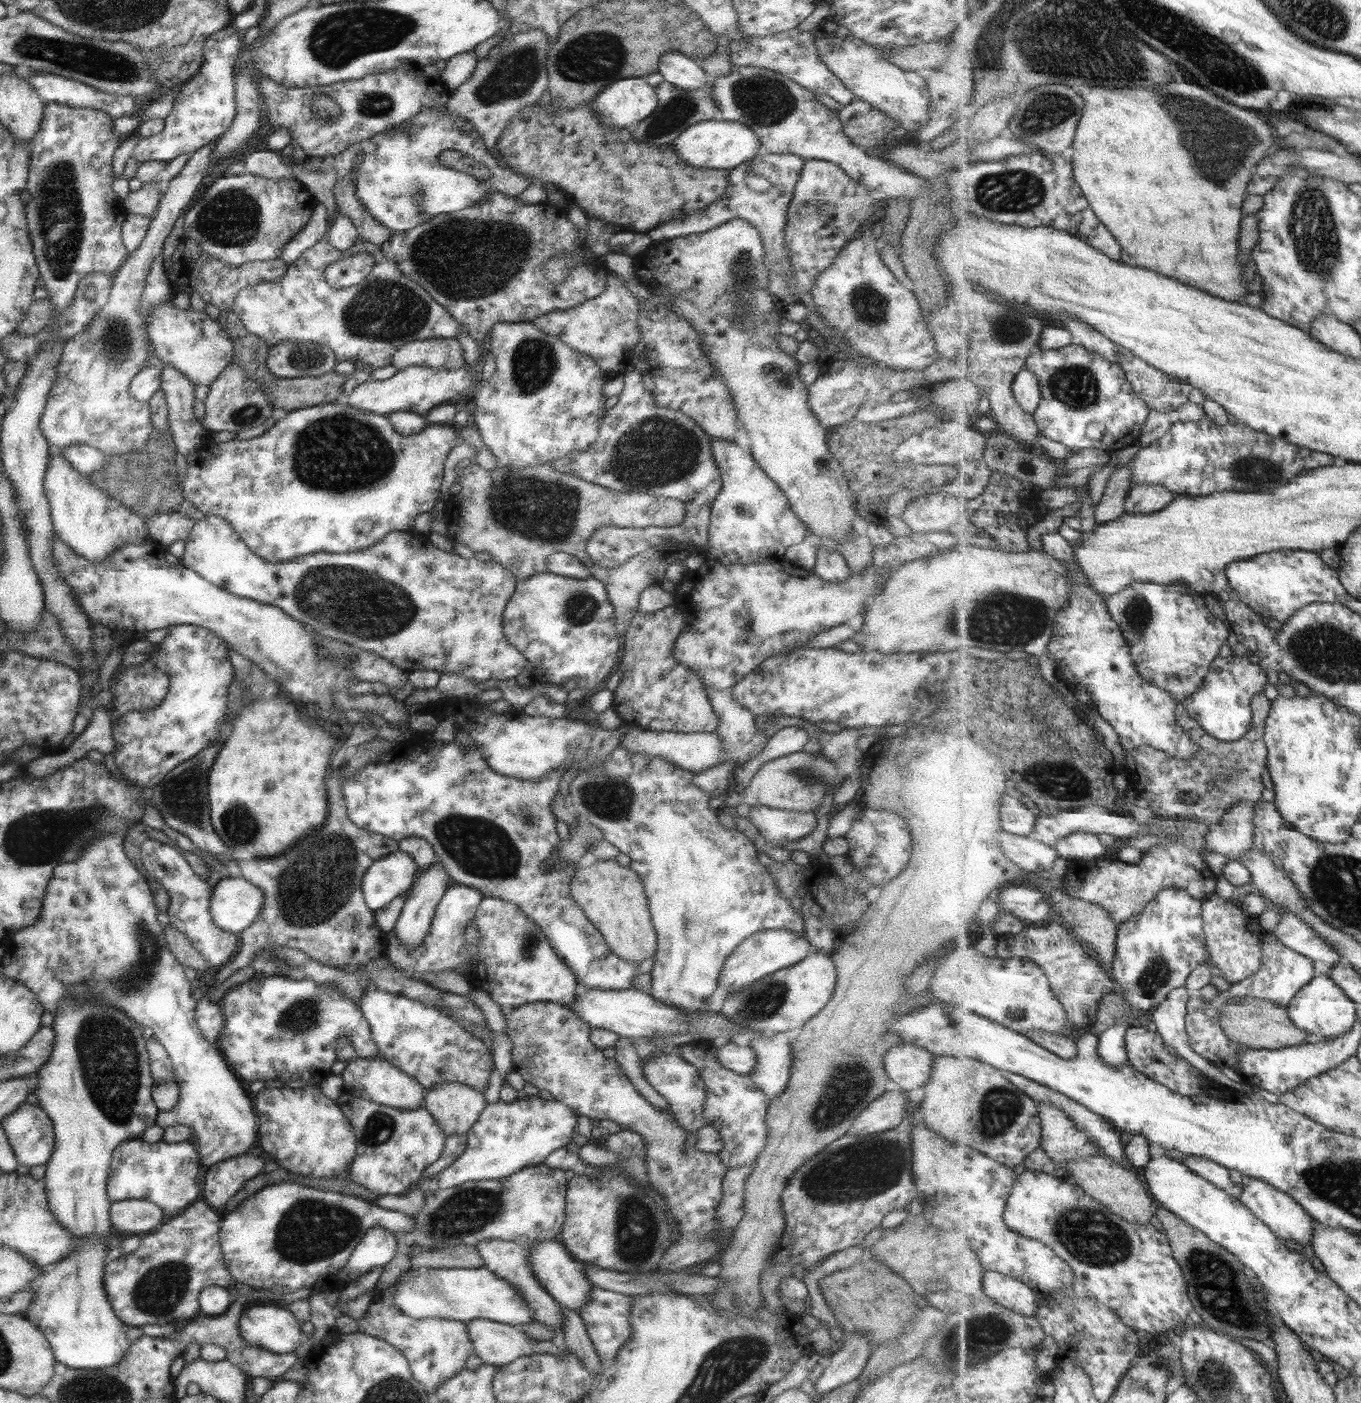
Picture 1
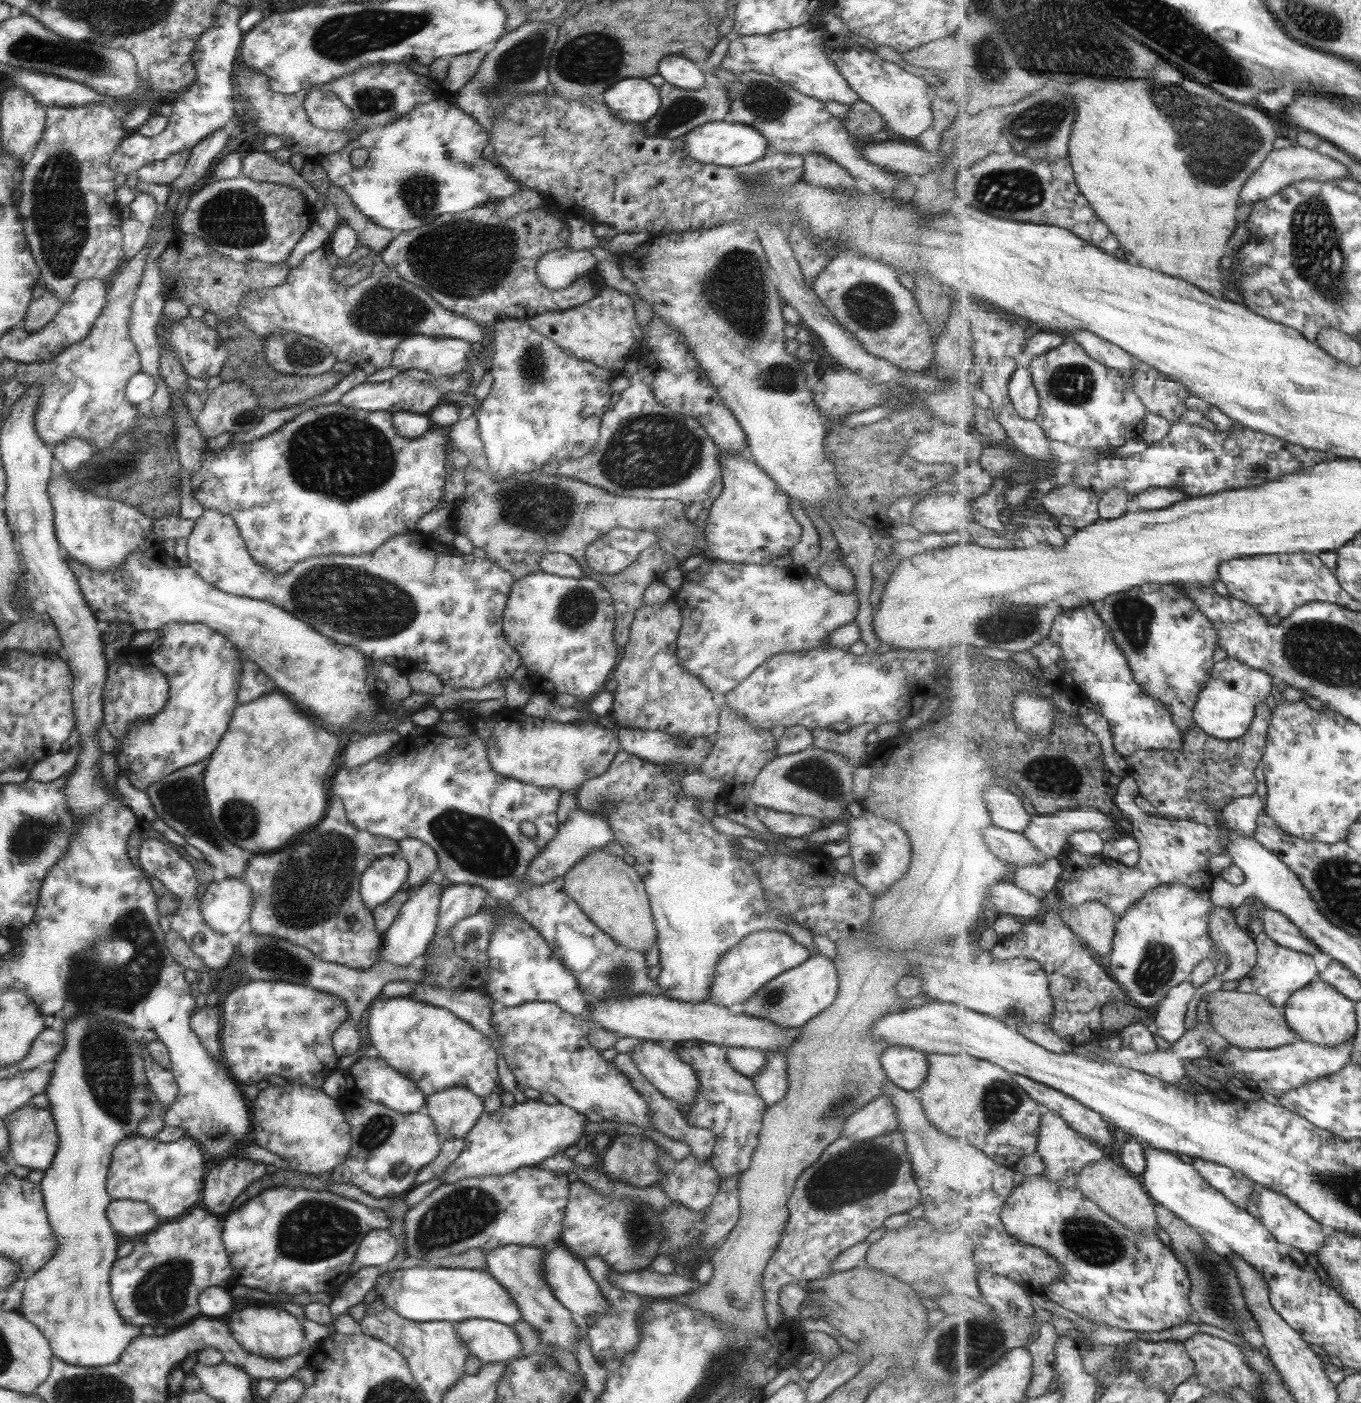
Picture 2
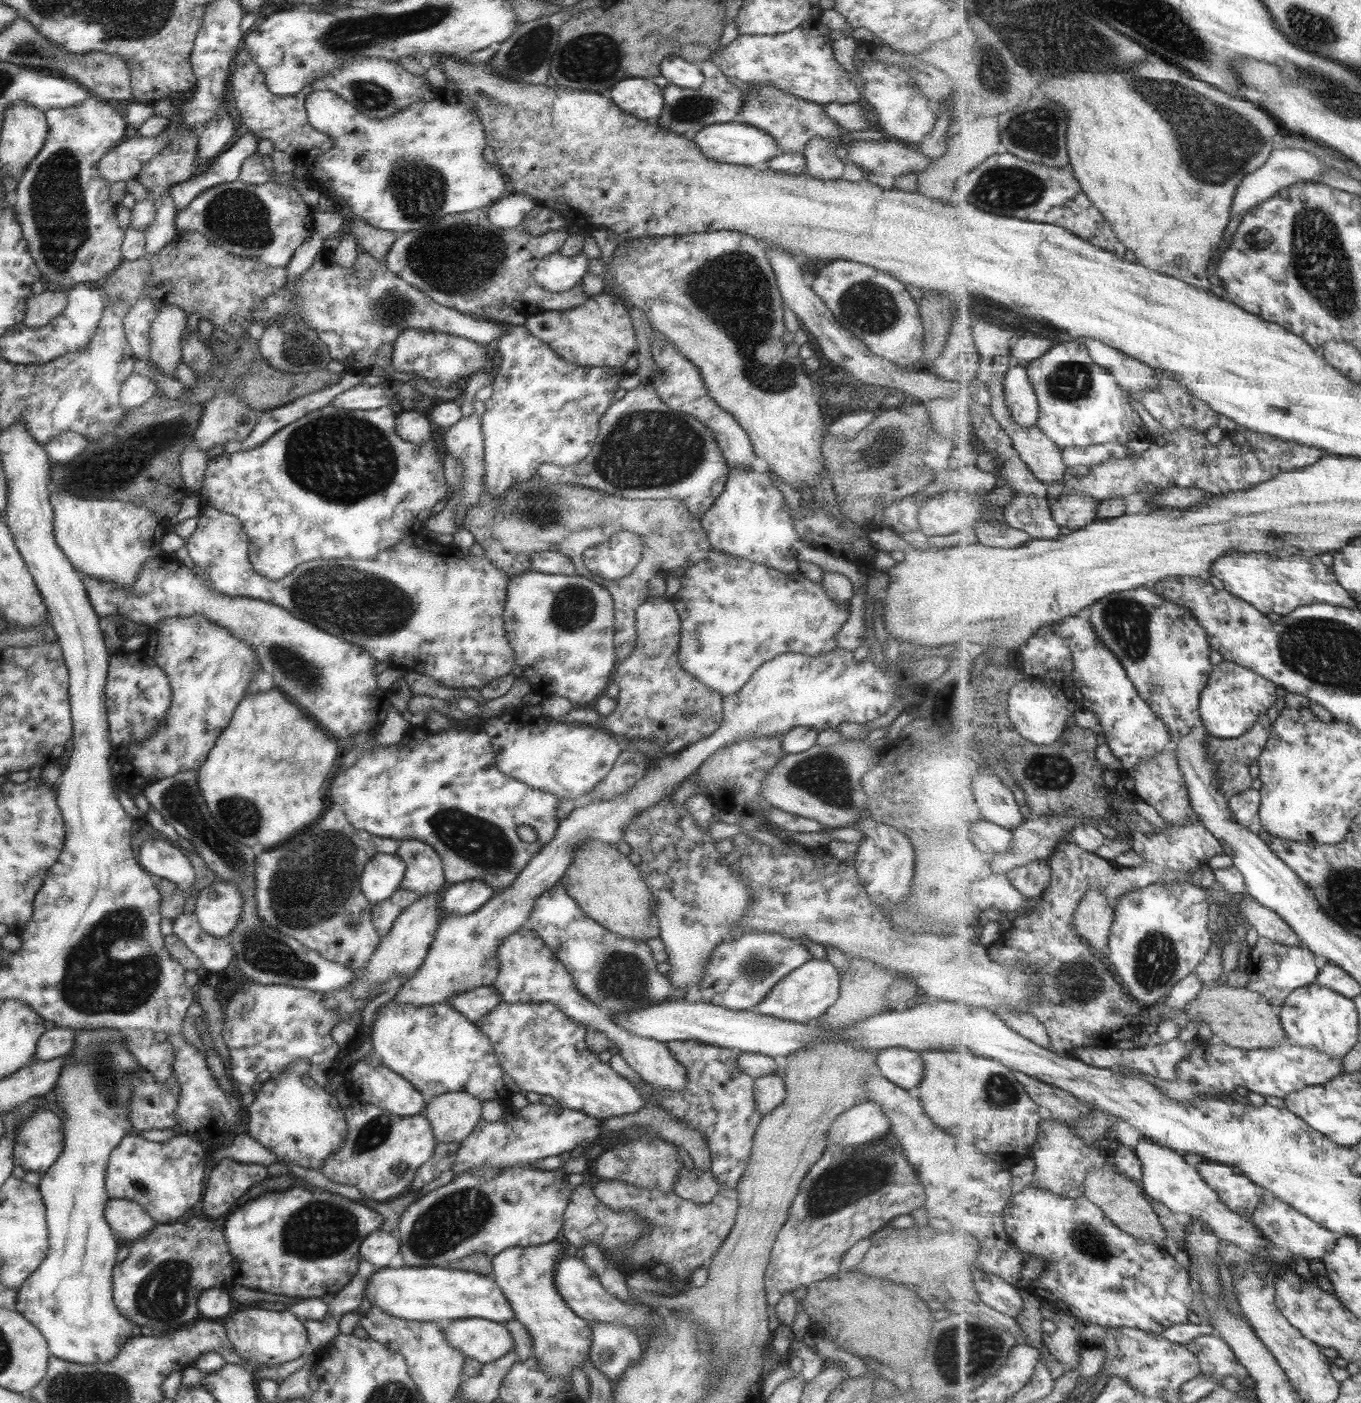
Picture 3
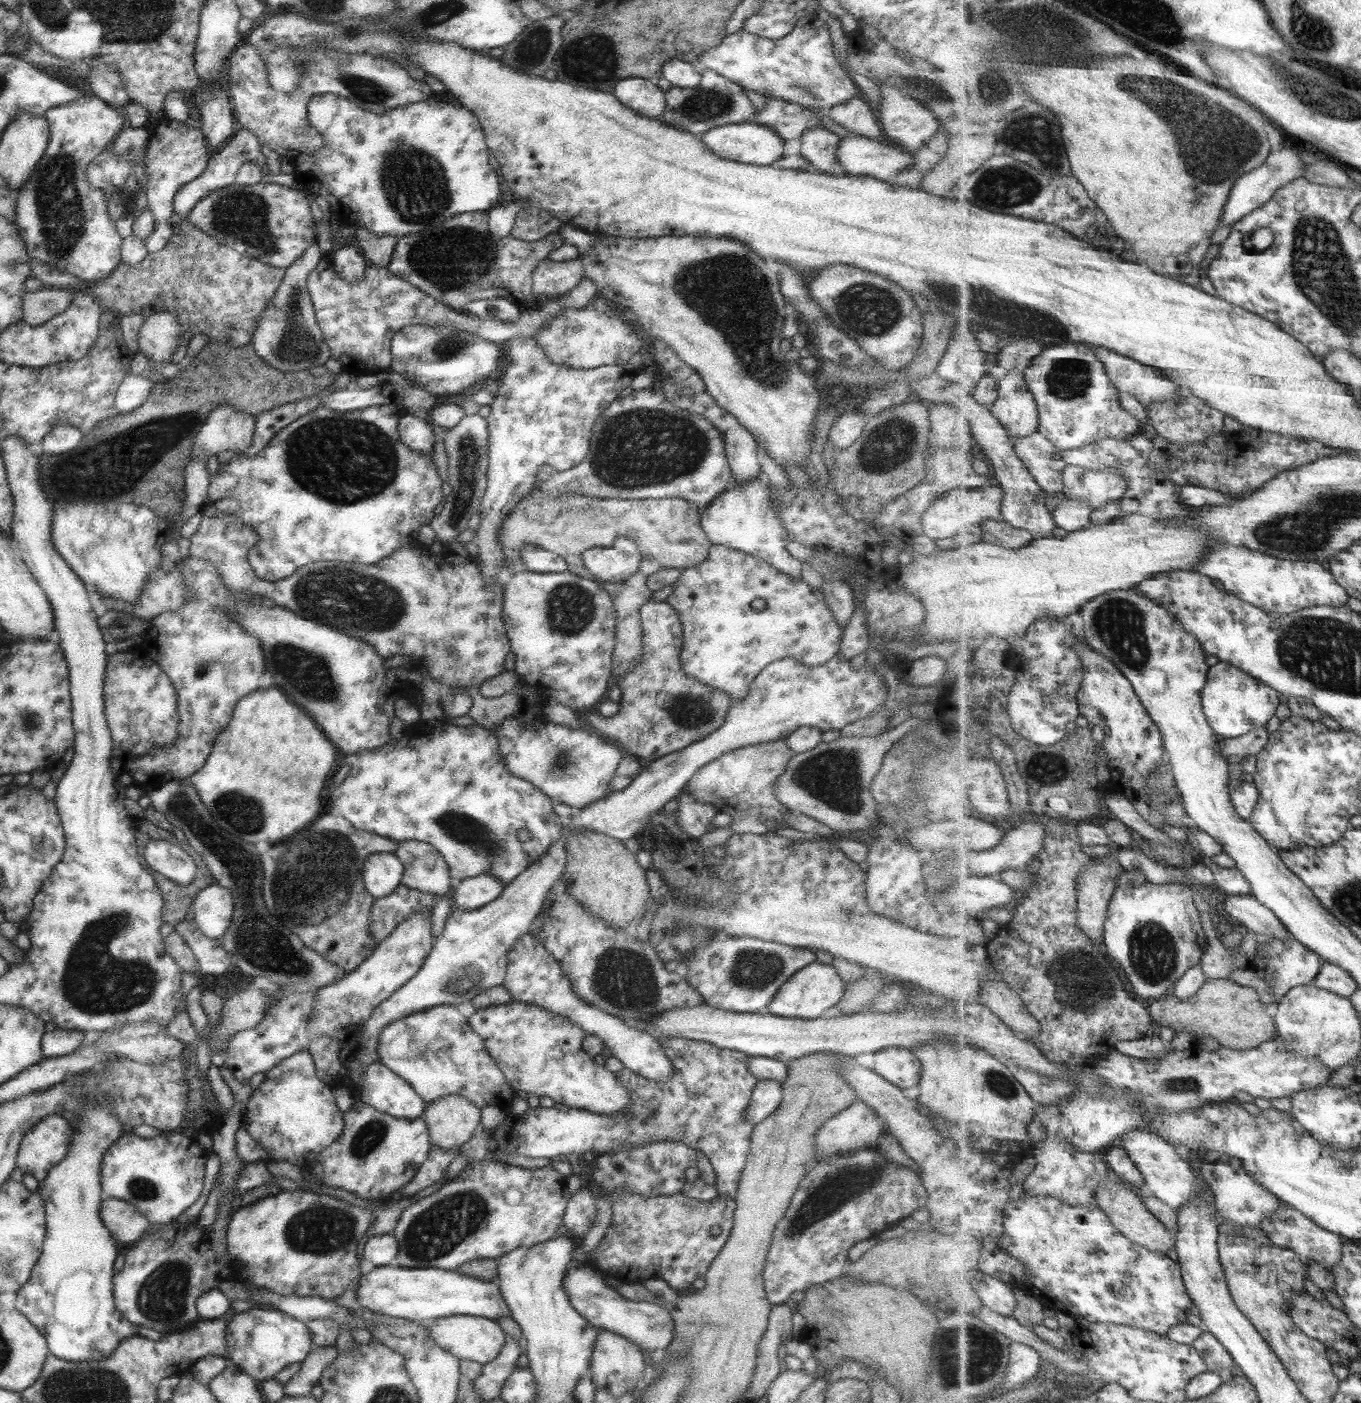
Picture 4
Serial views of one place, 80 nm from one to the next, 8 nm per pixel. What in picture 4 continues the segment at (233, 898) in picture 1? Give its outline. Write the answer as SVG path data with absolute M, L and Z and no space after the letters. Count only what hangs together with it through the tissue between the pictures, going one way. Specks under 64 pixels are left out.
M213 883L196 892L191 903L192 921L205 937L218 939L229 926L233 912L233 897L222 886Z

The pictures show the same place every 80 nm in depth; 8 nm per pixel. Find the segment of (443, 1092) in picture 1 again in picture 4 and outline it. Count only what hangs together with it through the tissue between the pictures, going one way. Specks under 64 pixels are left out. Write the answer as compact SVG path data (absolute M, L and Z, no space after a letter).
M443 1096L427 1103L421 1118L427 1125L430 1144L443 1150L458 1150L480 1128L480 1110L462 1096Z

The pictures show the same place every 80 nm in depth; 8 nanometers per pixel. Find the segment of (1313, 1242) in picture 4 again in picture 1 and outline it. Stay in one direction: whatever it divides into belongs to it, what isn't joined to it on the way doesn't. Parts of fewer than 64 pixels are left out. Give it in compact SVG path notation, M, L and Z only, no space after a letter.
M1245 1178L1243 1193L1239 1200L1253 1214L1258 1215L1271 1227L1271 1230L1281 1239L1291 1238L1302 1246L1312 1246L1314 1240L1316 1220L1306 1211L1301 1204L1295 1201L1291 1195L1271 1186L1271 1184L1256 1178Z

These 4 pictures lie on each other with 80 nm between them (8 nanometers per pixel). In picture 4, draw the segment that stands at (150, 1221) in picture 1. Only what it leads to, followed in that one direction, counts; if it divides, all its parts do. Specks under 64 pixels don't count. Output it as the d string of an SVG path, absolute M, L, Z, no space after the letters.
M103 1198L98 1211L113 1242L136 1242L152 1229L145 1217L129 1202Z

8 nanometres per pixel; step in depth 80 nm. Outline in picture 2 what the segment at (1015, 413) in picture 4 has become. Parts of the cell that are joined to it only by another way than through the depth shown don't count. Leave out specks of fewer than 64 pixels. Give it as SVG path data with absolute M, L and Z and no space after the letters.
M1019 368L1010 380L1010 397L1018 413L1027 420L1036 420L1040 413L1040 396L1034 378L1027 368Z

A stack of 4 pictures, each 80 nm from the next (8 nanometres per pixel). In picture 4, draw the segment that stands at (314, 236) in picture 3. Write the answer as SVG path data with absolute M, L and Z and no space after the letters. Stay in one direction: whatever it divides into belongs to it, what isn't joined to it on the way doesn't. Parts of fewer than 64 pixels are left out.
M314 242L295 258L284 269L279 286L266 304L266 309L257 317L250 343L253 352L274 370L285 373L307 370L323 365L330 357L306 289L307 273L315 268L320 257L320 250Z

